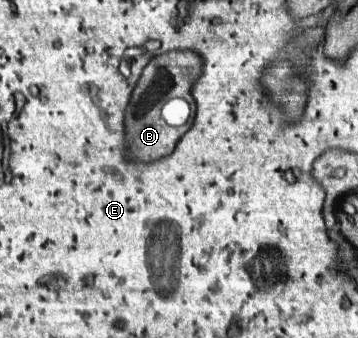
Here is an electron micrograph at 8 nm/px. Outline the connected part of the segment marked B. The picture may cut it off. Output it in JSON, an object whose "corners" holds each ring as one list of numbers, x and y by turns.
{"corners":[[168,51,162,55,152,57,152,61,144,67,144,73,140,77,140,81,134,87,130,105,126,109,126,143,130,147,130,159,136,161,156,161,168,153,172,153,172,149,176,147,176,141,180,135,184,135,190,125,192,125,192,115,190,119,182,125,182,127,172,127,168,125,162,115,160,109,162,105,172,99,172,97,180,97,186,99,192,107,194,113,194,99,190,95,190,75,186,75,186,71,190,71,190,75,198,75,200,73,200,61,196,57,196,53,192,51]]}

